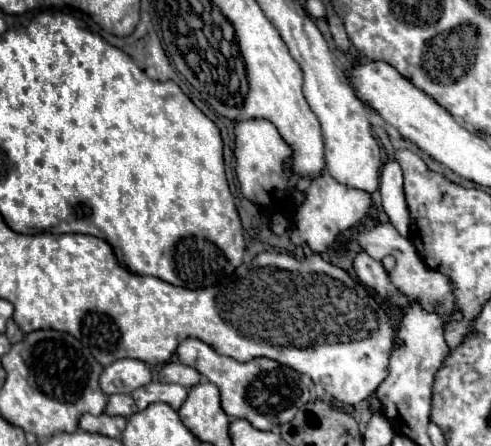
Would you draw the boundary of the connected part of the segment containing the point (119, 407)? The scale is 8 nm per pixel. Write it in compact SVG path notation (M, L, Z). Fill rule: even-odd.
M113 394L113 396L109 396L105 412L111 414L111 416L129 418L129 416L137 414L139 410L137 410L137 406L135 406L135 402L133 402L131 396L127 396L127 394Z

